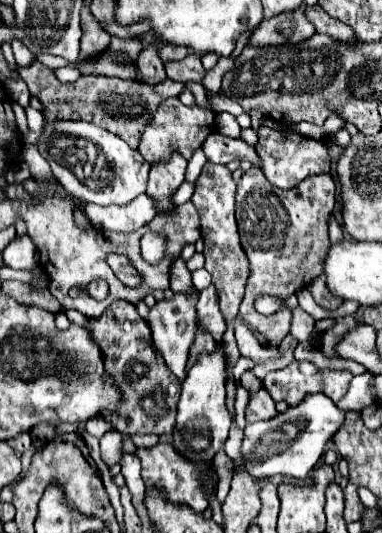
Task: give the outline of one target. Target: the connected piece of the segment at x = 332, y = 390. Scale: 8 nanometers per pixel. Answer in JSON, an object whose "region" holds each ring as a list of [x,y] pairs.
{"region":[[[323,369],[320,371],[320,375],[324,377],[326,381],[326,395],[332,399],[334,403],[337,403],[344,397],[344,393],[347,393],[349,384],[353,378],[352,373],[346,370],[328,370]]]}

